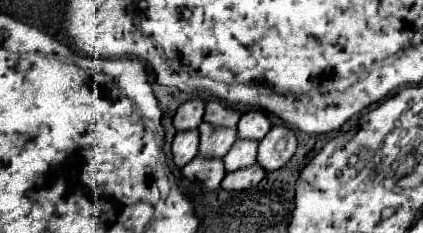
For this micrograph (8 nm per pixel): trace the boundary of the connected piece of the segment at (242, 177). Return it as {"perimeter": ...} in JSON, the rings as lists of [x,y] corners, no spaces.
{"perimeter":[[[255,163],[251,167],[243,167],[239,171],[227,173],[221,185],[227,191],[241,191],[241,189],[249,189],[249,187],[257,185],[263,177],[265,177],[265,169],[259,163]]]}

